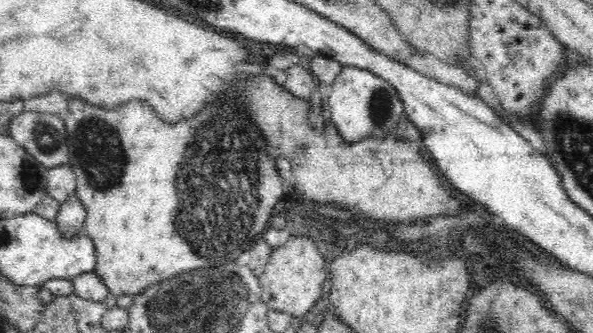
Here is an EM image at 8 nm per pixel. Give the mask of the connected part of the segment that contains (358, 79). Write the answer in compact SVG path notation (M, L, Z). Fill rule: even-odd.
M344 66L333 81L332 90L325 103L330 121L347 142L359 142L367 136L385 136L397 127L404 114L403 101L397 89L373 71L355 66Z

